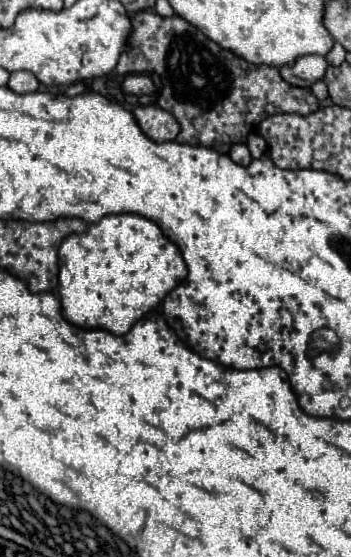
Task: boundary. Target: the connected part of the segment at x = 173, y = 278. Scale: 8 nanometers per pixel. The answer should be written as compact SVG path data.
M136 214L104 216L100 222L90 224L86 232L70 234L58 250L58 264L62 316L82 330L108 330L116 336L128 334L138 318L156 308L164 300L164 296L186 278L186 264L178 248L162 234L162 230L152 220Z

